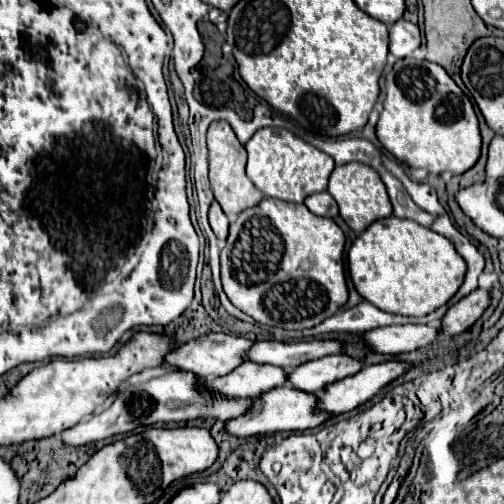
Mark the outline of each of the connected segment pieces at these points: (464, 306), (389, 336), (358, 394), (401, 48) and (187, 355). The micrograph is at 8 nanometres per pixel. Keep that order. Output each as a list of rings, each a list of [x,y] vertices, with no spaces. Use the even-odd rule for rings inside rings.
[[[476,289],[448,309],[442,319],[442,333],[456,335],[470,329],[490,305],[490,289]]]
[[[390,325],[364,333],[364,341],[378,353],[406,353],[430,345],[440,335],[440,325]]]
[[[384,361],[378,365],[368,365],[360,373],[338,381],[336,385],[332,385],[332,389],[324,389],[320,393],[320,409],[332,413],[354,411],[356,407],[378,395],[382,387],[386,387],[412,367],[416,367],[416,363],[406,361]]]
[[[400,19],[394,25],[390,25],[390,53],[398,59],[404,59],[412,55],[422,45],[422,33],[418,25]]]
[[[208,333],[208,335],[202,335],[198,339],[188,341],[188,343],[180,345],[178,349],[174,349],[172,353],[168,353],[164,363],[166,365],[176,365],[176,367],[186,369],[186,371],[192,371],[200,377],[220,377],[220,375],[228,375],[232,369],[240,367],[246,361],[246,353],[250,351],[252,345],[254,345],[254,341],[250,341],[242,335]]]

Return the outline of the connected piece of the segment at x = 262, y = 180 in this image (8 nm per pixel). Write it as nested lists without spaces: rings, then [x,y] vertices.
[[[266,127],[254,133],[254,137],[246,143],[248,165],[246,173],[252,183],[266,195],[282,201],[300,203],[312,193],[326,191],[328,177],[334,169],[332,157],[324,155],[320,149],[296,137],[292,131],[282,127]]]

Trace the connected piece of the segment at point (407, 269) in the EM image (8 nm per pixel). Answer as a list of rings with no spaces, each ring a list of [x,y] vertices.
[[[396,215],[372,223],[366,231],[362,231],[356,237],[356,241],[348,251],[348,269],[354,287],[366,301],[374,303],[382,311],[402,313],[410,317],[424,317],[434,309],[446,305],[452,299],[452,295],[460,289],[466,271],[464,259],[460,259],[454,243],[450,243],[444,235],[422,227],[420,223],[400,219]]]

